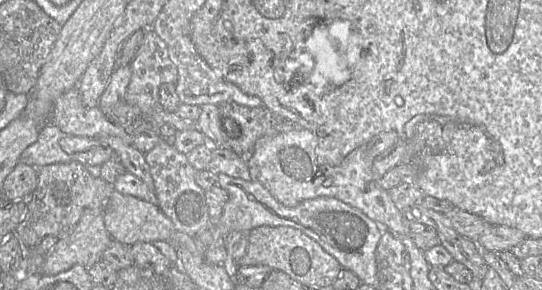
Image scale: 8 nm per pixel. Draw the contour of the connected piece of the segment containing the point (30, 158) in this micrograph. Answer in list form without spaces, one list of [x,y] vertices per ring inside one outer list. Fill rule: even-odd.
[[[45,125],[39,132],[38,139],[21,154],[20,161],[41,168],[51,164],[71,162],[73,159],[60,147],[60,140],[66,134],[54,125]]]

